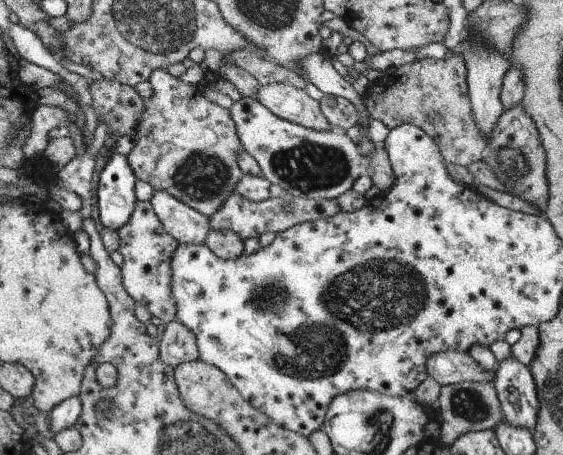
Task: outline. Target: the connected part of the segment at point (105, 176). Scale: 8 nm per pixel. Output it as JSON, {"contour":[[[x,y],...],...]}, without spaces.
{"contour":[[[113,151],[106,154],[107,161],[97,175],[98,219],[102,227],[117,231],[129,221],[136,197],[135,176],[127,165],[127,159]]]}

